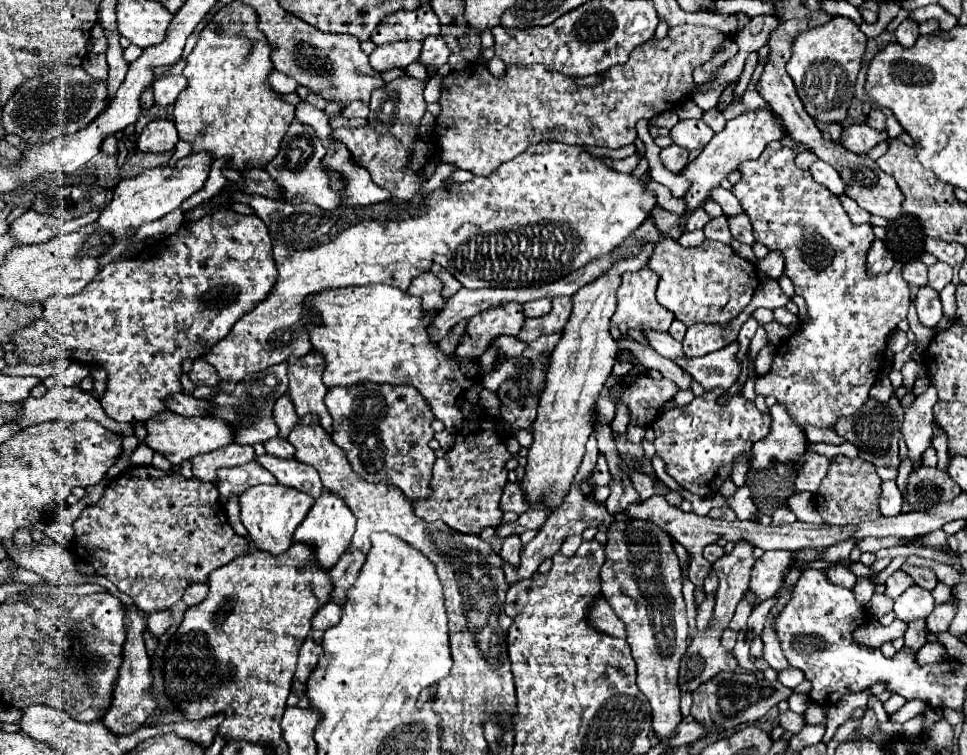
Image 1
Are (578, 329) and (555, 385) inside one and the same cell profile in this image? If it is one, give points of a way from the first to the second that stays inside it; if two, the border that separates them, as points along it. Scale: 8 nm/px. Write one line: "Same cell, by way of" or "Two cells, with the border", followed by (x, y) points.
Same cell, by way of (564, 356)

